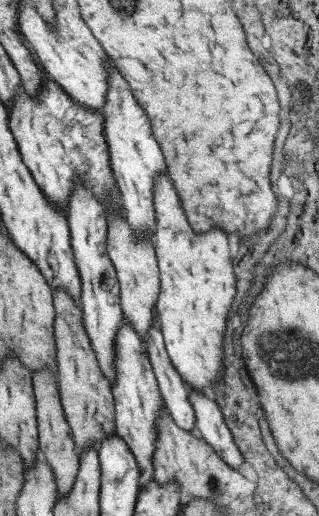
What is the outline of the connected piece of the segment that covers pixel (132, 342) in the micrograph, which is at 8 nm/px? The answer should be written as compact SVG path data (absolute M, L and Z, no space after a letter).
M121 317L114 339L114 358L112 368L114 369L114 380L110 387L111 396L114 405L114 432L123 438L123 441L129 446L136 462L140 465L140 478L138 491L152 479L152 453L154 450L154 441L156 440L156 423L155 418L158 417L158 411L163 408L163 401L158 394L158 385L154 378L154 373L150 368L150 363L144 350L142 341L138 338L138 333Z

